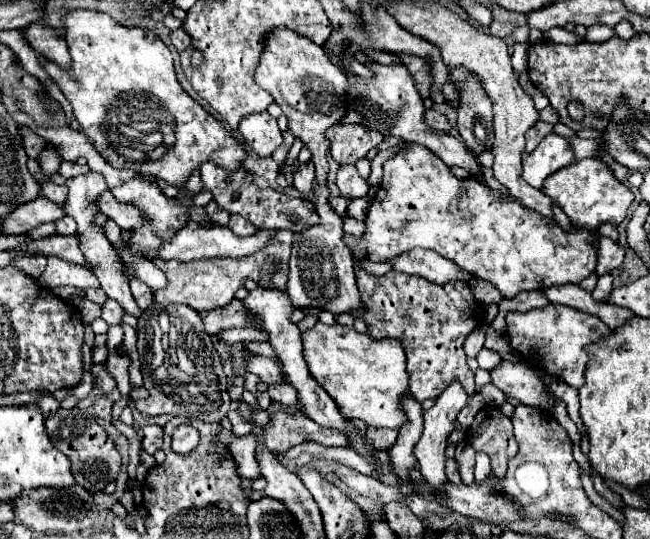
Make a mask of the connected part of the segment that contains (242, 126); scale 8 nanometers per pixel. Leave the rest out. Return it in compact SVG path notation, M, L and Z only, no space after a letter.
M267 111L243 117L239 123L239 133L259 157L269 157L283 143L277 119L273 119Z

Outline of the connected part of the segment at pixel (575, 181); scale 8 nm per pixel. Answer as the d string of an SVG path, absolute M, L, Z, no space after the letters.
M597 157L575 161L549 175L549 179L543 183L543 193L563 209L575 227L587 229L597 229L601 223L619 225L627 217L627 209L633 203L633 193L621 181L617 181L613 171Z

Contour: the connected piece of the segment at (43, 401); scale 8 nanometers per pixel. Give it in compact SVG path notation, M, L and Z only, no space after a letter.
M45 393L39 401L37 401L37 407L41 407L41 411L45 411L45 417L53 415L53 411L59 409L59 403L53 399L51 393Z

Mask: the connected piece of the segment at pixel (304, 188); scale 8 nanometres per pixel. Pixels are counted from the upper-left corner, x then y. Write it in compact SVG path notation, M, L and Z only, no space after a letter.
M301 163L299 169L295 171L295 189L301 193L301 195L309 195L311 189L313 189L313 183L315 183L315 167L313 163Z

